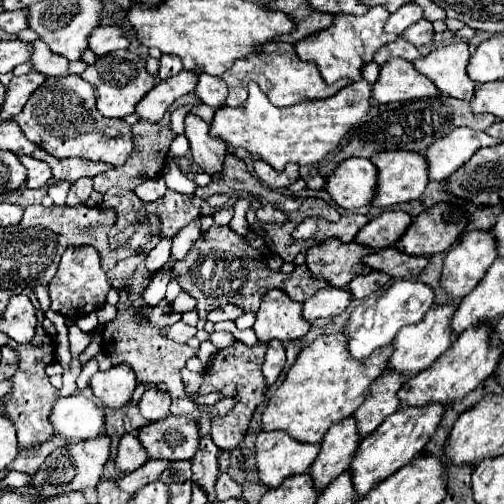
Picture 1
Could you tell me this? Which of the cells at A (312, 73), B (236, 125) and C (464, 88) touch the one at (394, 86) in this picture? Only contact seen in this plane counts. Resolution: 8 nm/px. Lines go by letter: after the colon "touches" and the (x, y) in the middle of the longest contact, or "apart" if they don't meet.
A: apart
B: touches (371, 94)
C: touches (427, 78)

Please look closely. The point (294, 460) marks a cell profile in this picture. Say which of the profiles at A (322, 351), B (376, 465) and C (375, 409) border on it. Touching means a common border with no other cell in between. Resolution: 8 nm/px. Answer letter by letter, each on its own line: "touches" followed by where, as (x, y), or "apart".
A: touches (290, 436)
B: apart
C: apart

